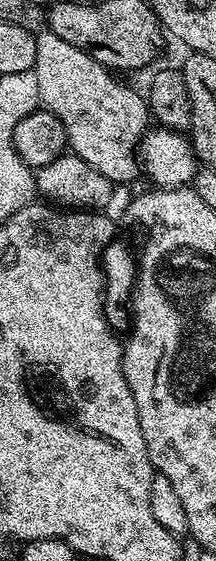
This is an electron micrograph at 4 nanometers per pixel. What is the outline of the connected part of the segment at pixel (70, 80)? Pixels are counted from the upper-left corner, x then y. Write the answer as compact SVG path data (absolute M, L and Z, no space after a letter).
M48 29L38 30L35 41L35 65L33 72L39 81L39 97L44 110L55 113L59 121L63 121L63 129L67 133L68 150L87 161L88 165L115 183L132 184L133 178L139 175L139 148L141 138L151 123L149 105L146 96L135 88L128 87L99 61L92 59L83 49L75 49L75 45L67 45L55 33Z

